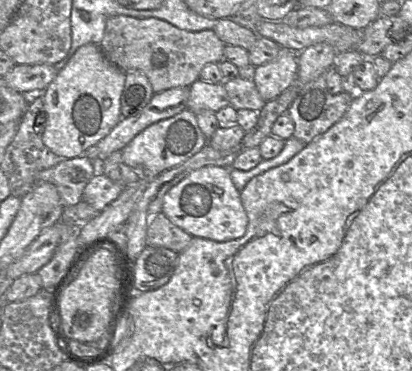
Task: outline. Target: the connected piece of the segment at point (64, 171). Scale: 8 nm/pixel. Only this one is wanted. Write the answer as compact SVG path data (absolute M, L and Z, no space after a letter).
M81 155L62 159L49 169L41 169L36 173L36 184L54 184L63 207L70 207L82 200L84 188L94 175L91 160L86 155Z

